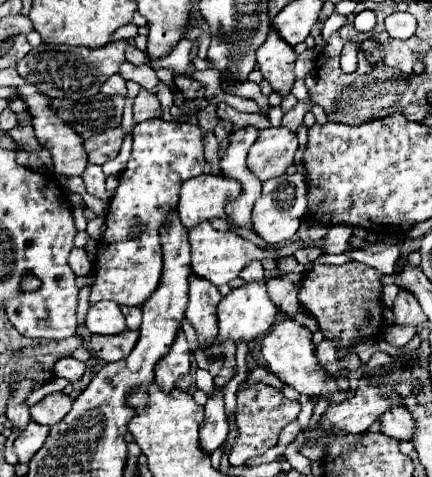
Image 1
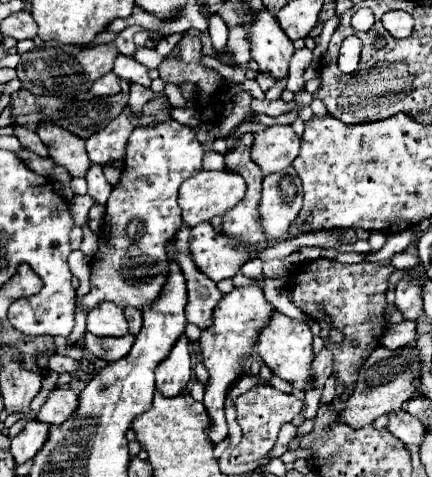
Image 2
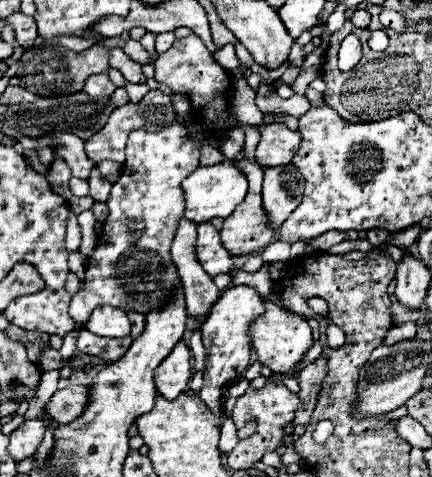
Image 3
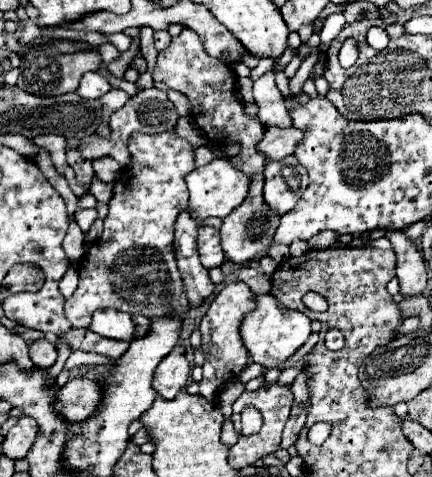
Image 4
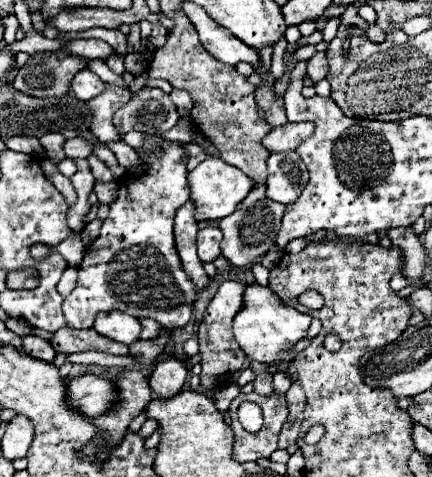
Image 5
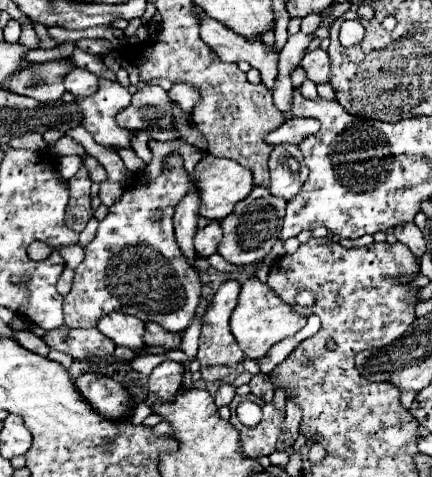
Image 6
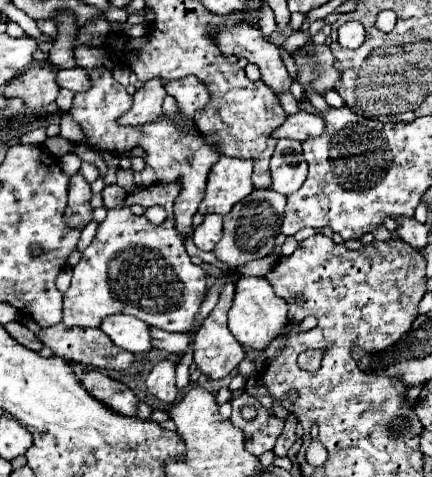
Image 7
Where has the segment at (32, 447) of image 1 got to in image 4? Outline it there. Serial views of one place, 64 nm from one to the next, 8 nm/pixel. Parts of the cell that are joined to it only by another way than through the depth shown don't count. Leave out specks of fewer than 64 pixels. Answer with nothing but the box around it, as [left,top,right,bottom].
[4,416,38,460]

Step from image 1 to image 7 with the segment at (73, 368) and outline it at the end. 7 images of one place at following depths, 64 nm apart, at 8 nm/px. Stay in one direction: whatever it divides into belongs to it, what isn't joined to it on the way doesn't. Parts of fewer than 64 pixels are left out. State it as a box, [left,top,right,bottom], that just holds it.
[4,322,42,352]

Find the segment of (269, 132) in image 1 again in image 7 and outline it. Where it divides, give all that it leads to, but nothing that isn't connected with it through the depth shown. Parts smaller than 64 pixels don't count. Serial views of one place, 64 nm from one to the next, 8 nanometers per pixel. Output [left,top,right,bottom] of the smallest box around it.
[272,110,326,140]

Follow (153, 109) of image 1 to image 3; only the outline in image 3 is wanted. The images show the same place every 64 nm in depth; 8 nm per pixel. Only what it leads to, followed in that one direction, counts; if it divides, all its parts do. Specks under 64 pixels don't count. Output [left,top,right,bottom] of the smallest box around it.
[124,82,150,102]

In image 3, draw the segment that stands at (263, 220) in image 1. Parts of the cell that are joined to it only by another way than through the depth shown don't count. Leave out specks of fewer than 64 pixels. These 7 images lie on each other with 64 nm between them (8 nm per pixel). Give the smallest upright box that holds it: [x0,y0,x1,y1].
[262,164,304,228]

